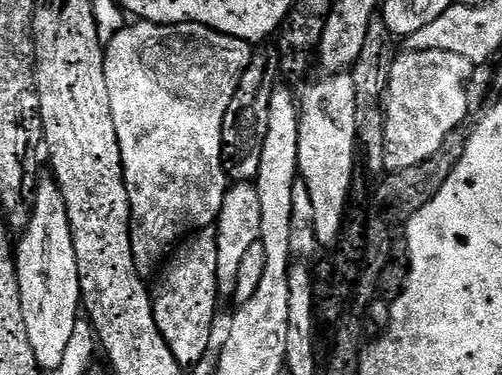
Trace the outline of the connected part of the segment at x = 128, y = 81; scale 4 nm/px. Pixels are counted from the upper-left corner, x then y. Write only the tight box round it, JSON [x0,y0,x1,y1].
[104,19,254,279]

